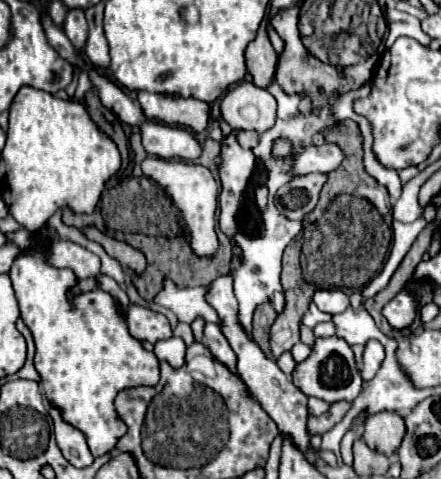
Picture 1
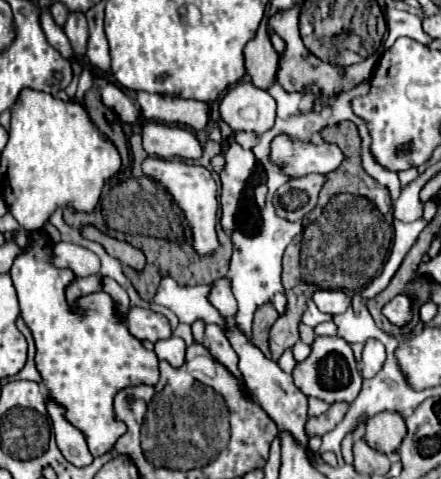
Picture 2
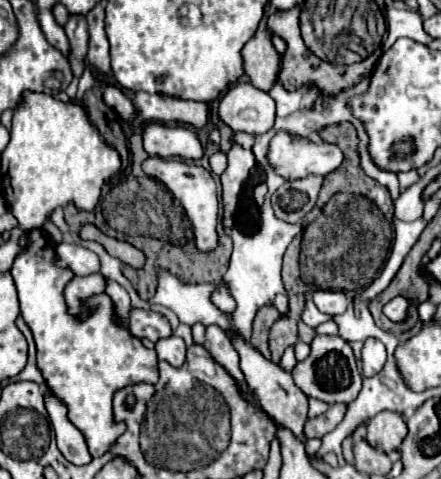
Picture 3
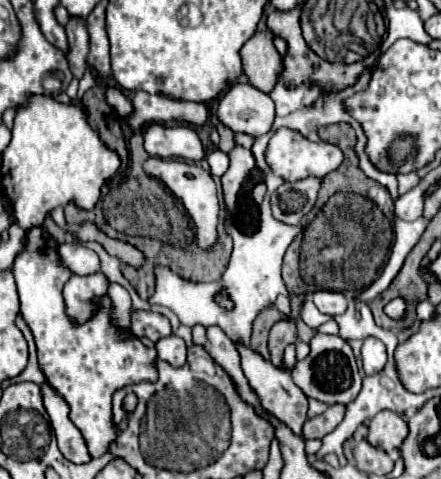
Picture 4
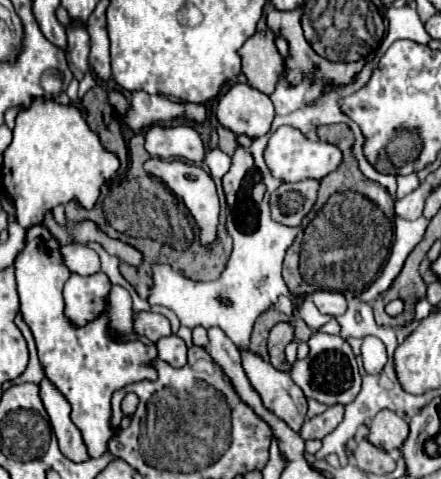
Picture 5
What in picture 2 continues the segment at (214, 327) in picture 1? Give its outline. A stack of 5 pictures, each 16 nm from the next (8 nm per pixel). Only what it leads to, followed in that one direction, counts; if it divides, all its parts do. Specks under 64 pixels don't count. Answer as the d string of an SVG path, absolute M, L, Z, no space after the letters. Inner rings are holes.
M208 324L204 332L204 346L210 350L214 360L218 360L222 366L226 366L236 378L240 378L240 372L236 368L236 352L232 350L228 338L224 336L222 328L216 324Z

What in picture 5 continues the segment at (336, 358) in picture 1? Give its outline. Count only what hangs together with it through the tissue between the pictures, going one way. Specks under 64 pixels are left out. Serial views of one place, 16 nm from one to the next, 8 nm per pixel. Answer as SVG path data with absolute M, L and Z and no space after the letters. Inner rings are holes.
M316 332L308 340L308 346L310 346L310 354L304 360L296 360L296 364L290 370L296 386L302 388L306 398L314 398L328 406L350 404L360 392L360 380L362 380L362 376L358 374L358 364L350 344L340 336Z

